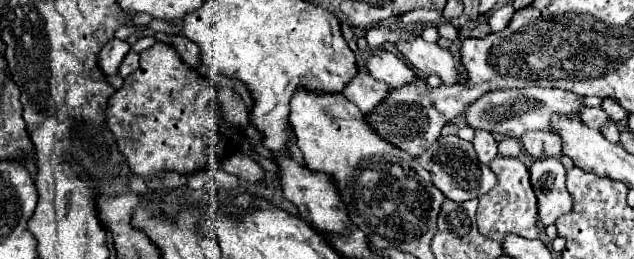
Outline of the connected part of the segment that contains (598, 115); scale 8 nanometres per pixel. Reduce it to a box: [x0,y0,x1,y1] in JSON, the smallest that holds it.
[578,107,608,129]

